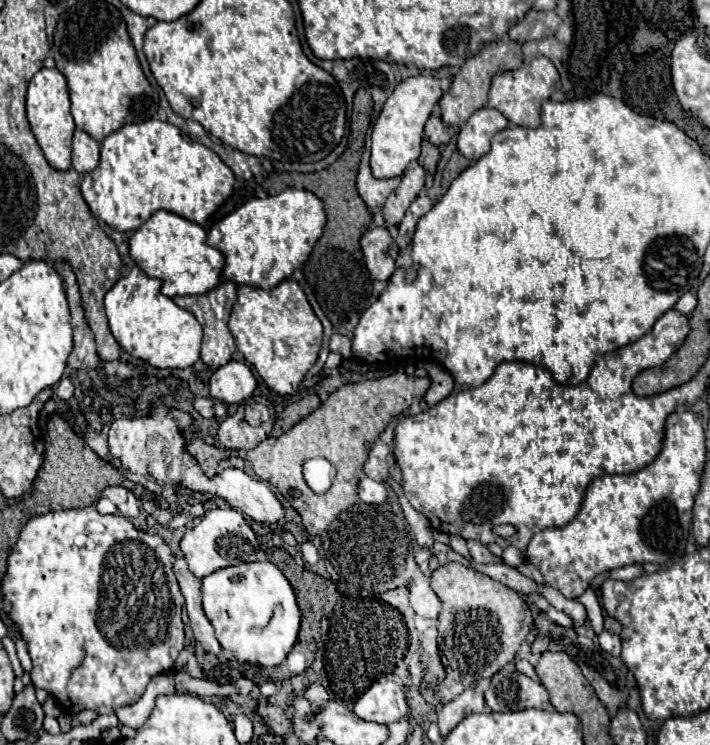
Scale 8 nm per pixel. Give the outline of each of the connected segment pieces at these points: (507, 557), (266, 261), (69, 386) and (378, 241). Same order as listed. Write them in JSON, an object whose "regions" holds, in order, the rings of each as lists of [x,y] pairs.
{"regions":[[[[507,546],[507,548],[503,550],[503,560],[505,560],[507,566],[519,566],[519,564],[525,560],[525,556],[523,556],[523,552],[517,550],[515,546]]],[[[287,188],[269,198],[253,198],[209,230],[207,244],[225,254],[223,276],[235,284],[275,288],[311,254],[325,228],[323,202],[309,190]]],[[[63,378],[57,385],[56,395],[58,398],[68,401],[74,394],[75,387],[69,378]]],[[[369,228],[361,238],[361,248],[365,254],[365,266],[375,280],[389,280],[395,272],[395,260],[387,256],[393,238],[385,228]]]]}

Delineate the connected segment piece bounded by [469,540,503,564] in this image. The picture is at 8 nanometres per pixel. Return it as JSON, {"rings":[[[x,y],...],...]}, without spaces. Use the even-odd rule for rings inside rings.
{"rings":[[[469,540],[469,554],[477,564],[501,564],[503,560],[495,554],[491,554],[483,544],[479,544],[477,540]]]}

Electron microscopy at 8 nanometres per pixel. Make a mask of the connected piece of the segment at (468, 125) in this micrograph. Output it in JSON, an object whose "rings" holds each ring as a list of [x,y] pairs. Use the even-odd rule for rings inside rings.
{"rings":[[[481,108],[461,126],[457,138],[457,150],[469,160],[479,160],[489,152],[491,138],[495,136],[495,132],[507,126],[509,120],[501,112],[493,108]]]}

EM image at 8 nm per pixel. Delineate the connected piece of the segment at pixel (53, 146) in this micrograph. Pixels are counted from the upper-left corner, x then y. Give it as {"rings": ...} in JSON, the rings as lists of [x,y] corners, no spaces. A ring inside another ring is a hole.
{"rings":[[[41,68],[29,82],[27,88],[27,118],[31,130],[41,146],[47,162],[55,170],[69,170],[71,168],[71,138],[75,132],[75,122],[69,110],[69,90],[67,80],[57,68]]]}

